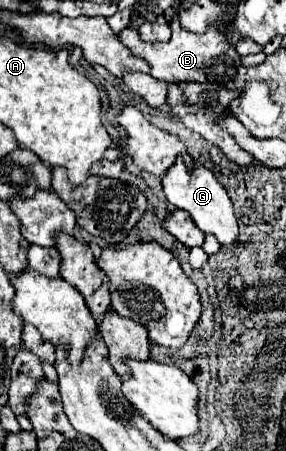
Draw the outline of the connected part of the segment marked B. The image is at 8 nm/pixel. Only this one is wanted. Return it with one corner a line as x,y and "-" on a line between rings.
178,16
172,20
172,38
168,42
142,42
136,28
124,28
124,32
118,34
120,40
138,56
144,58
150,64
150,74
164,82
220,82
226,84
236,76
236,70
240,66
240,54
226,42
226,32
218,28
208,28
202,34
184,30
180,26

